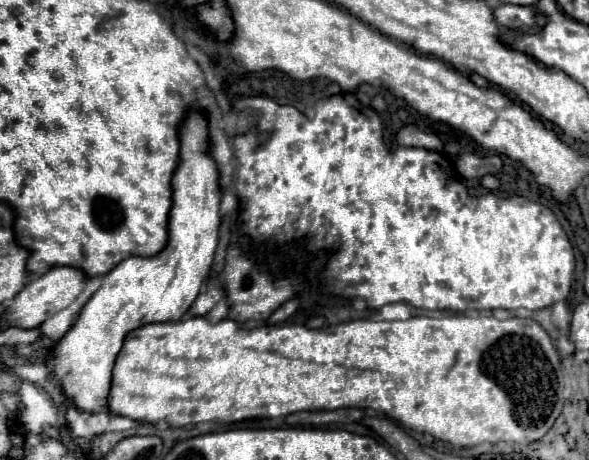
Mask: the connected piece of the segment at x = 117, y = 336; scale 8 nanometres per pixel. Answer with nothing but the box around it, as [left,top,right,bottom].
[47,110,219,412]

